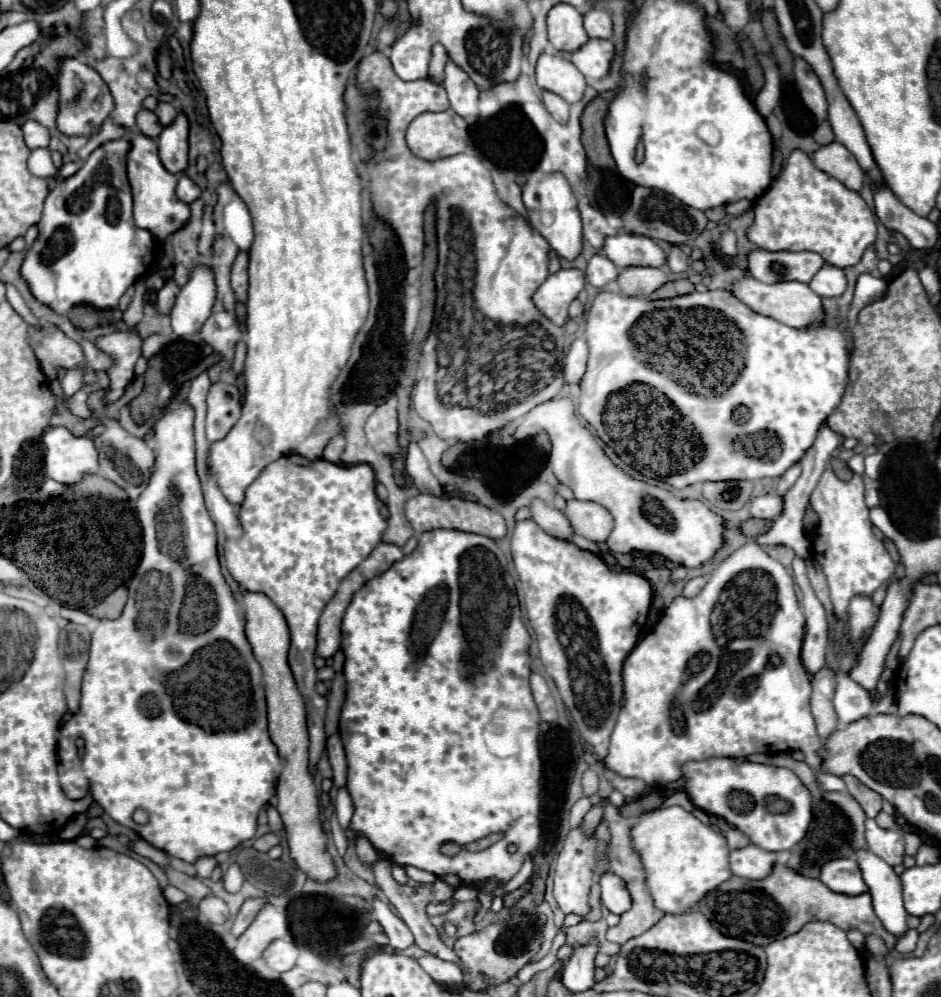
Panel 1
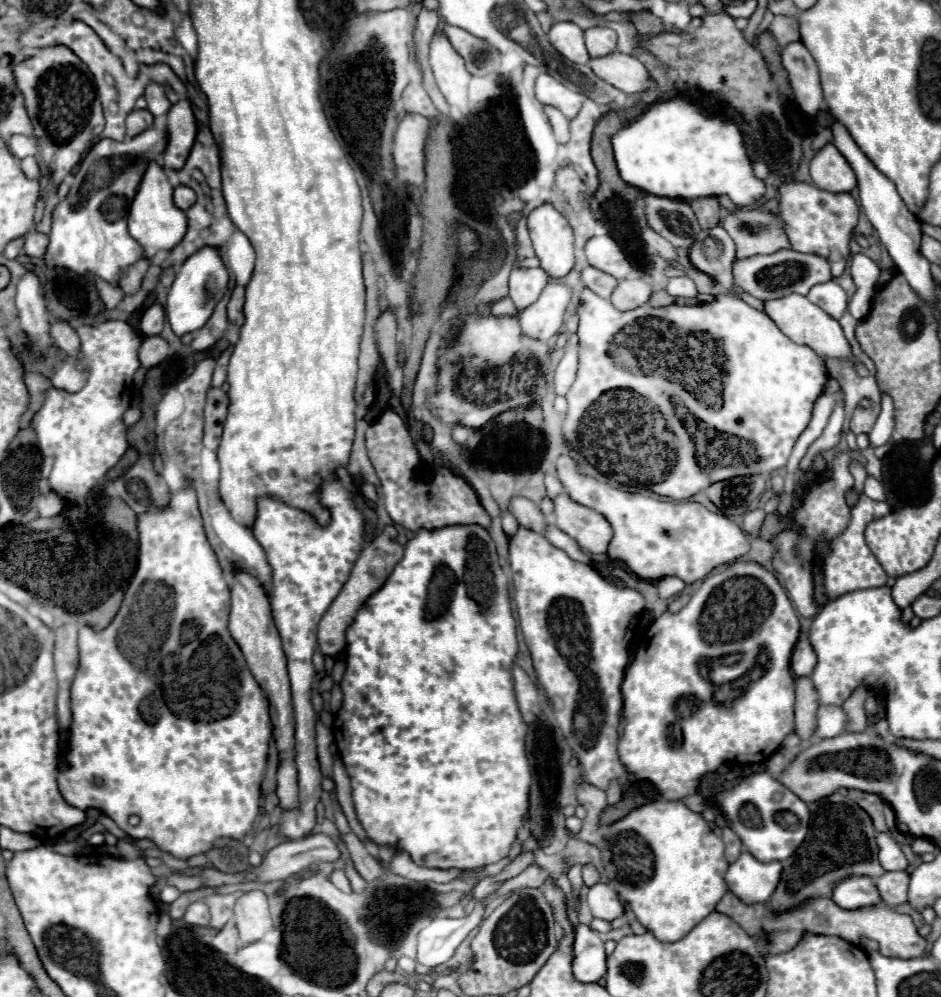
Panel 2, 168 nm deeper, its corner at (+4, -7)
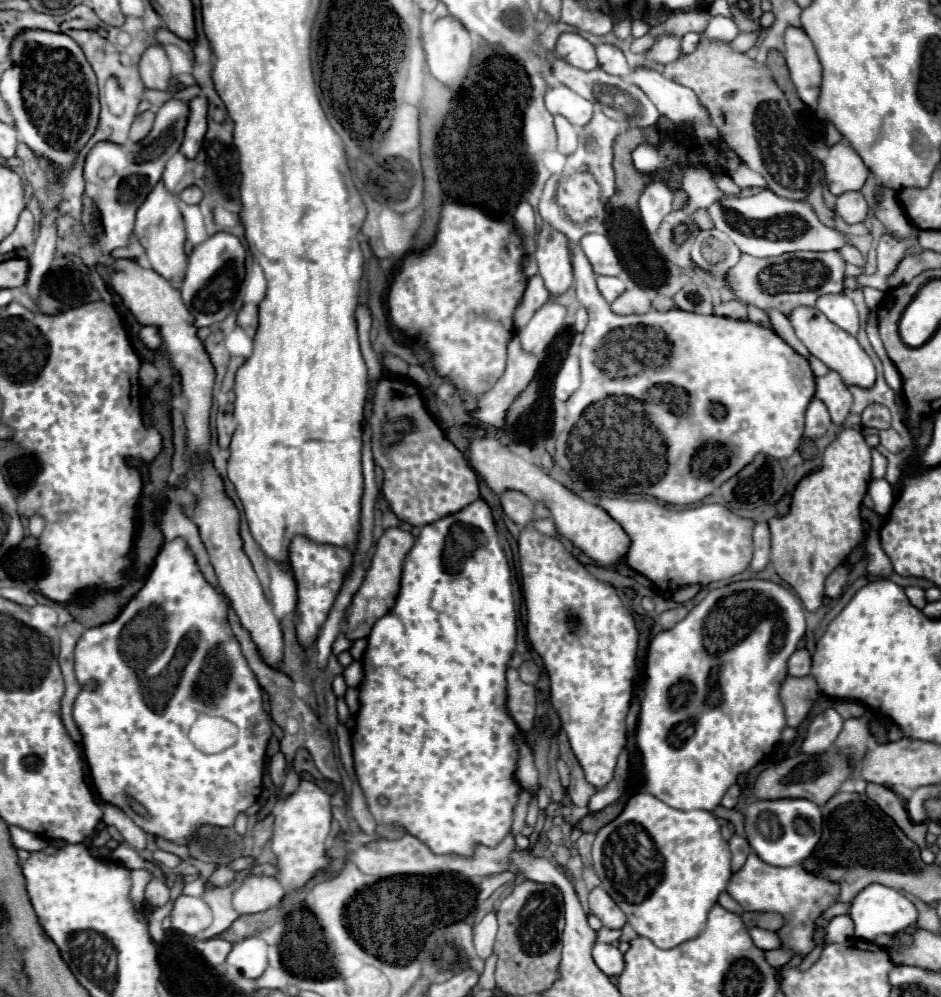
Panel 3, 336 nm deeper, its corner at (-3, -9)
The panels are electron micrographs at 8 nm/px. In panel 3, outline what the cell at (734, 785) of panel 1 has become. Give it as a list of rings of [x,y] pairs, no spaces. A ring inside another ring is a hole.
[[[805,798],[751,800],[745,814],[745,836],[755,854],[771,866],[801,864],[815,848],[821,836],[821,810]]]

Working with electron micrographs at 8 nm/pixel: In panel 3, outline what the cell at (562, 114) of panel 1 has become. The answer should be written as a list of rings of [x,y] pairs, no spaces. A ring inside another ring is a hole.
[[[555,116],[555,128],[557,128],[557,138],[559,138],[559,152],[561,154],[571,154],[577,148],[577,128],[563,116]]]

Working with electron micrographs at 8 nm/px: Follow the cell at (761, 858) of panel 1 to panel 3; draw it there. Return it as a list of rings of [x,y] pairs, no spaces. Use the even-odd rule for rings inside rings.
[[[749,854],[743,868],[731,876],[727,892],[731,894],[731,898],[735,898],[741,904],[743,910],[779,912],[779,914],[785,914],[785,918],[789,920],[797,920],[797,926],[783,926],[779,930],[779,936],[783,938],[783,948],[793,950],[793,954],[805,956],[815,946],[813,944],[815,918],[835,902],[839,886],[805,872],[803,866],[777,868],[759,860],[757,854]]]

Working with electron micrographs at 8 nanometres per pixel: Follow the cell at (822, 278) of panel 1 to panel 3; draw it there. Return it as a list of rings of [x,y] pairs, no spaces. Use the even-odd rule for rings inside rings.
[[[823,294],[815,304],[833,324],[843,328],[849,334],[857,334],[859,330],[859,316],[855,310],[853,300],[847,294]]]

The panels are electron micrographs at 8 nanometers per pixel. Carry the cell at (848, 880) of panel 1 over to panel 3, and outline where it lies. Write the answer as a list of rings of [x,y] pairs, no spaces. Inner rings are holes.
[[[869,884],[867,888],[863,888],[849,904],[849,916],[855,922],[855,936],[863,938],[867,942],[873,942],[879,936],[891,936],[891,934],[899,934],[905,928],[913,926],[917,922],[917,910],[915,906],[897,890],[887,888],[883,884]]]

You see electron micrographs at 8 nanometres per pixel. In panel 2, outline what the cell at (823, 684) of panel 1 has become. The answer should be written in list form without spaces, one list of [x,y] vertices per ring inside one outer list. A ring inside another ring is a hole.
[[[808,676],[796,678],[796,702],[794,702],[794,732],[808,740],[812,738],[812,730],[816,728],[816,710],[820,706],[820,698],[816,694],[816,688],[812,686],[812,680]]]

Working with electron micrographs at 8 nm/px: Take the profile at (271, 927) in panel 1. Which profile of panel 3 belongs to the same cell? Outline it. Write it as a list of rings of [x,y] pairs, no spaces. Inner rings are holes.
[[[245,876],[233,894],[233,906],[239,914],[255,914],[277,906],[283,896],[285,890],[277,878]]]

